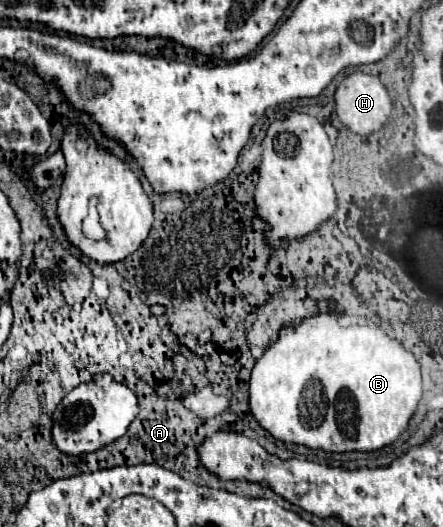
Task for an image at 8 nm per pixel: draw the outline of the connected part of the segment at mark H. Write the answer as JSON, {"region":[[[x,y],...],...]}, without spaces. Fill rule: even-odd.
{"region":[[[357,71],[357,73],[347,75],[337,85],[337,89],[335,89],[335,111],[337,111],[339,121],[347,129],[351,129],[353,133],[359,133],[359,135],[369,135],[369,133],[375,133],[377,129],[381,129],[383,123],[387,121],[387,117],[391,113],[391,97],[377,77]]]}

